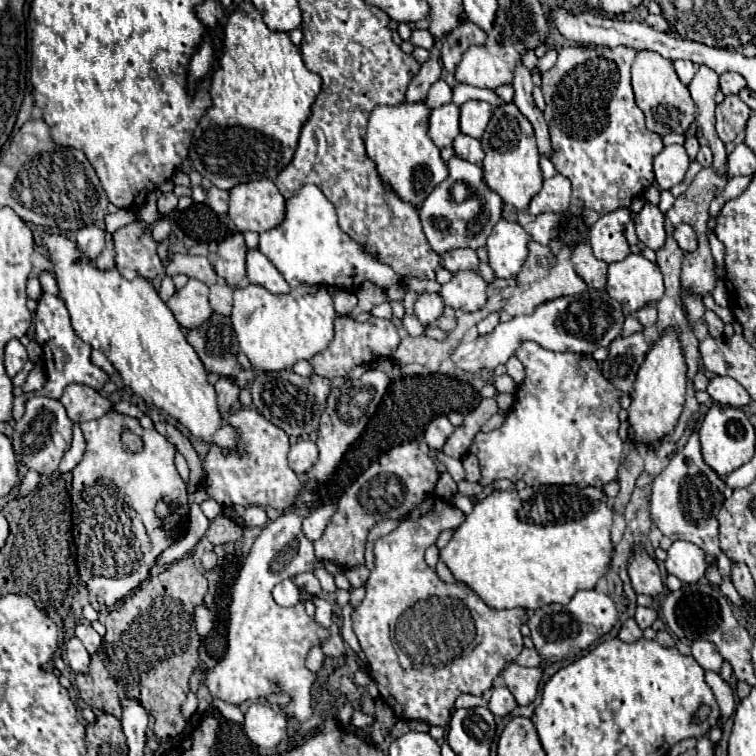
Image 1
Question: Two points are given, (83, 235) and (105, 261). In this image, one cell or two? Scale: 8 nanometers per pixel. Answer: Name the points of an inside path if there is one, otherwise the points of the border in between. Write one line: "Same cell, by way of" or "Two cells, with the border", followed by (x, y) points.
Two cells, with the border (94, 262), (102, 254), (102, 251), (106, 248), (106, 236)

